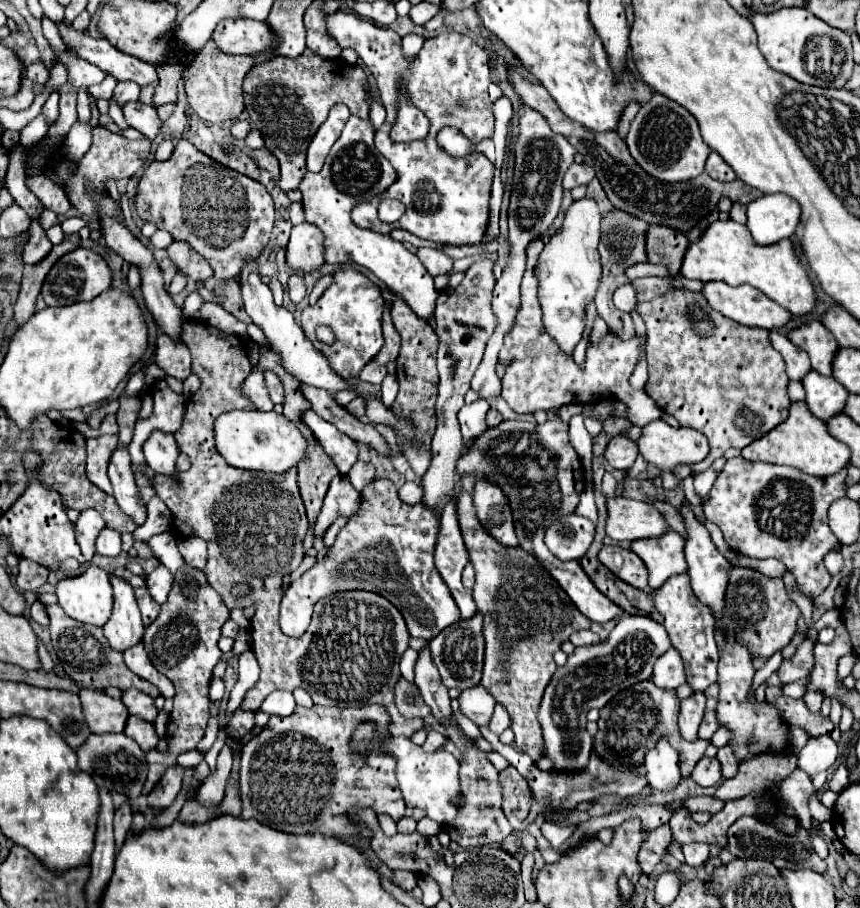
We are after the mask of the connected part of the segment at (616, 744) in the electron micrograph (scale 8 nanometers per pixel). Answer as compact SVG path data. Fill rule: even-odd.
M641 681L619 695L615 695L603 709L599 717L599 731L595 735L595 751L609 763L615 765L637 765L643 763L645 753L653 747L655 739L669 737L671 745L679 751L679 763L681 763L681 775L689 777L695 763L703 757L705 749L711 745L711 739L701 741L685 741L681 739L679 727L677 727L677 713L679 713L679 697L675 691L669 689L657 689L653 681Z

